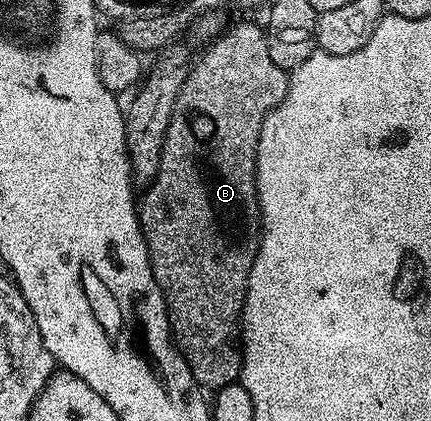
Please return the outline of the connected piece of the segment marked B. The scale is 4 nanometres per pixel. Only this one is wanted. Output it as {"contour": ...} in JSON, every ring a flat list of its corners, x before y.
{"contour":[[244,21,241,25,232,25,200,58,195,58,189,68,186,83,174,103,174,115,170,115,170,127,166,127,166,139,162,143,162,155,158,163,156,178,143,190,138,201,140,230,144,232,144,242,148,244,148,258,152,264,152,274,162,291,162,299,168,308,168,328,172,330,172,341,176,350,186,359,192,372,193,382,197,386,205,385,209,391,215,391,227,385,237,384,240,375,240,349,238,348,238,330,240,311,244,307,244,296,248,290,248,272,256,258,260,246,260,204,256,194,256,148,266,114,282,101,288,90,289,74,274,59,266,47,266,35,261,26]]}

